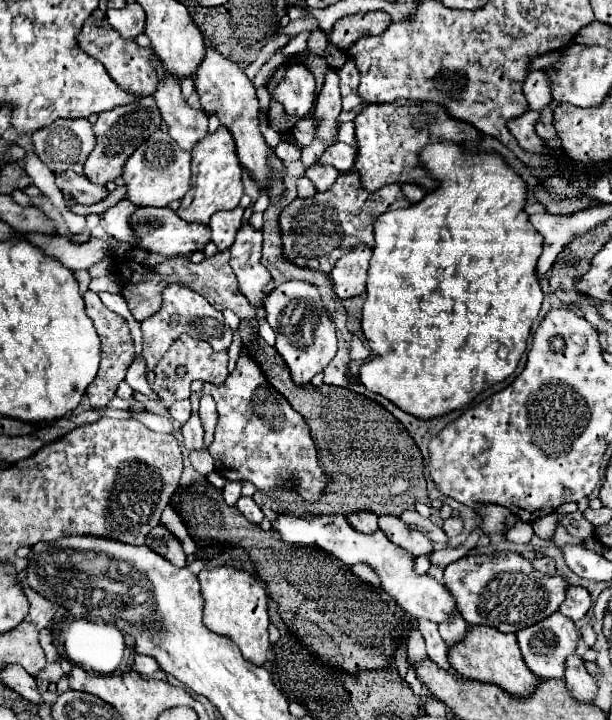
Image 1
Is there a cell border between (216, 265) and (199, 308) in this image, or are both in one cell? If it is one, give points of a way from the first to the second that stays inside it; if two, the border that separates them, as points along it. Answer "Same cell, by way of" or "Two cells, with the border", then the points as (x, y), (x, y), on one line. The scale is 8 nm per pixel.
Two cells, with the border (165, 289), (170, 283), (178, 282), (184, 284), (191, 288), (191, 290), (197, 291), (201, 296), (204, 296), (215, 310), (222, 311)

